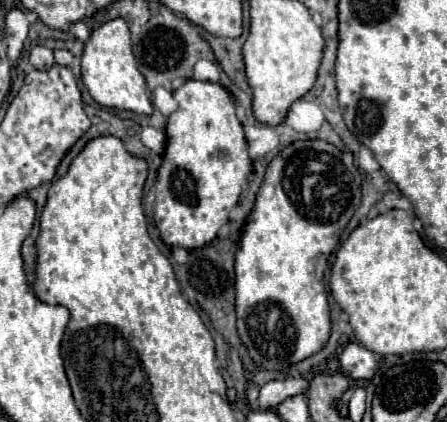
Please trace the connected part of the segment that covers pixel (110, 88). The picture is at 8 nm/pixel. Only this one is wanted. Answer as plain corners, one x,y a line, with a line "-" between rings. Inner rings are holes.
122,18
110,20
96,28
90,40
84,44
82,54
82,82
92,96
94,102
106,108
116,110
130,110
142,116
152,114
152,102
146,92
146,80
136,66
136,58
132,54
132,38
128,24

